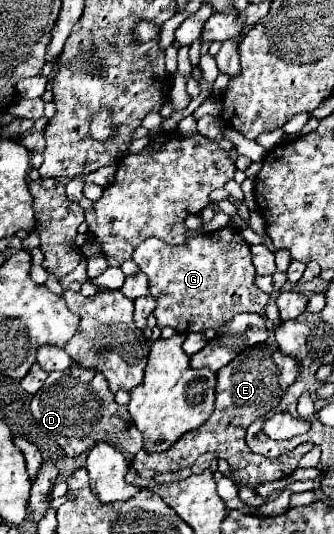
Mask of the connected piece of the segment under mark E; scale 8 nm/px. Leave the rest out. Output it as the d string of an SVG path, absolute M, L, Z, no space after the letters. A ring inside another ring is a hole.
M257 344L243 350L239 356L235 356L235 360L231 360L227 366L223 366L217 372L217 388L215 388L217 404L207 424L203 424L195 432L187 432L187 436L183 436L183 440L173 444L167 452L147 454L145 450L141 450L133 458L133 468L137 472L145 468L151 468L157 472L173 472L183 466L191 466L199 454L211 452L215 458L223 458L229 462L233 472L231 480L235 484L247 484L253 488L259 482L271 482L271 480L289 476L297 468L299 458L307 454L314 445L304 443L279 458L265 458L247 448L245 430L247 430L247 424L251 424L251 420L257 420L259 414L267 414L275 408L275 404L279 404L283 392L295 382L297 376L299 376L299 362L293 356L279 352L275 346Z

